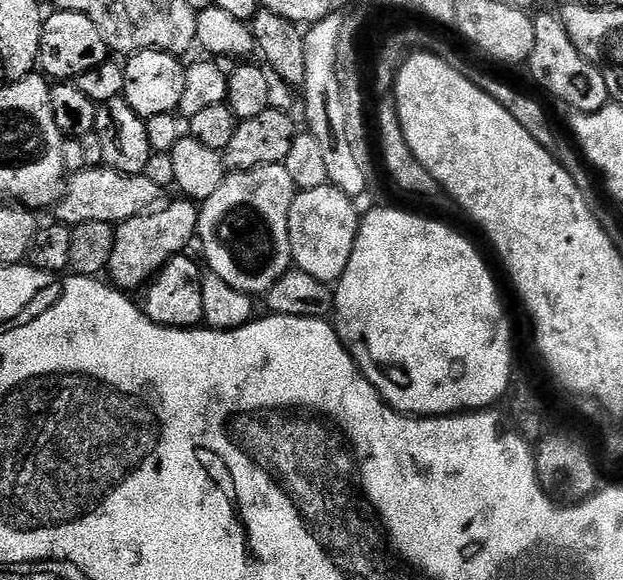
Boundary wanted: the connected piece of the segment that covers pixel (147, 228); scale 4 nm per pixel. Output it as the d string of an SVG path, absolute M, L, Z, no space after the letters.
M178 198L175 204L168 204L146 213L145 216L126 220L115 227L112 258L108 269L113 287L119 290L130 290L126 288L140 287L141 289L149 285L170 259L189 249L186 247L189 246L190 239L192 241L195 239L198 231L199 205L185 198Z

